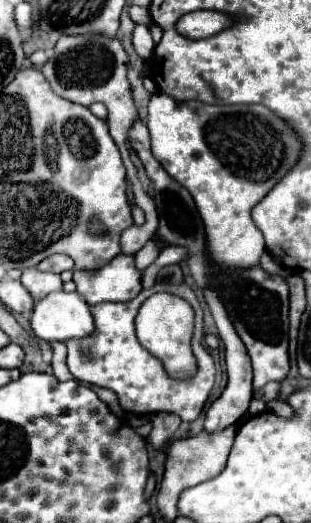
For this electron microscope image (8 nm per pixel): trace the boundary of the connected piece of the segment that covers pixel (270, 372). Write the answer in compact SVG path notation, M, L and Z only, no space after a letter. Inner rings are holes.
M136 118L132 128L128 130L128 142L142 160L146 174L154 182L154 202L158 210L158 238L148 240L142 250L134 256L138 270L144 270L150 266L162 248L158 248L158 240L164 246L182 246L188 250L186 264L190 268L192 278L196 280L198 288L206 290L212 288L220 294L220 300L224 300L224 306L228 310L228 316L240 334L240 340L246 344L246 350L252 358L254 368L254 390L260 390L268 382L282 382L290 372L290 358L288 358L288 284L280 276L270 276L260 266L254 266L250 270L242 268L220 268L216 262L210 262L210 250L206 240L204 222L196 210L196 204L188 190L180 186L150 152L150 136L148 128ZM248 318L248 322L244 322Z

